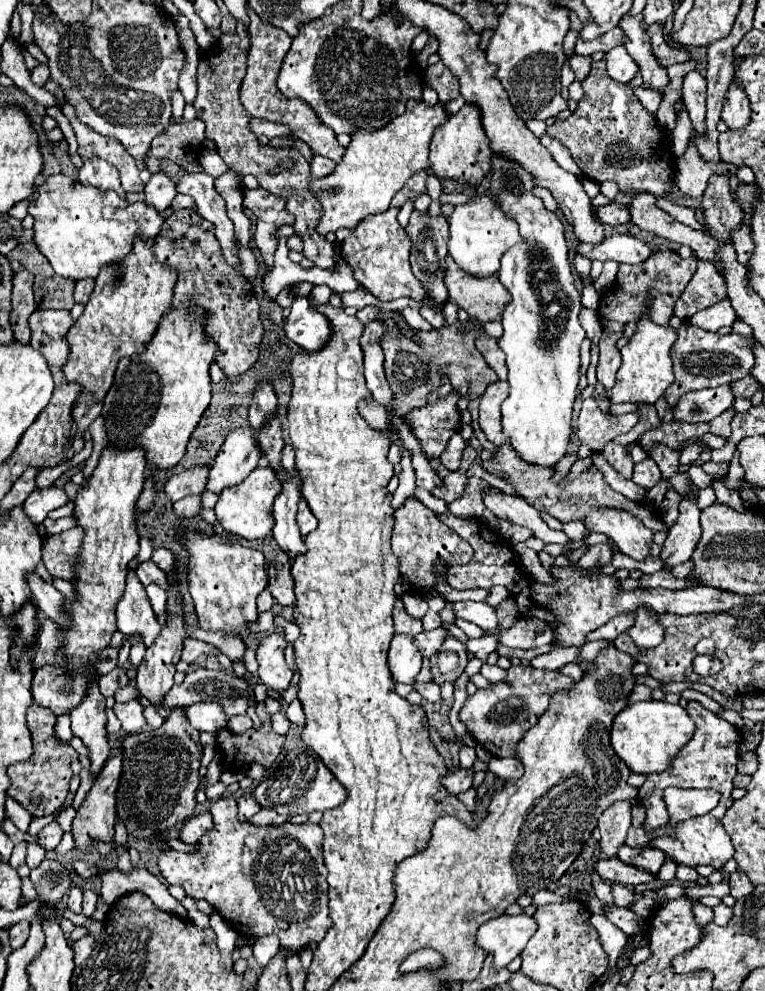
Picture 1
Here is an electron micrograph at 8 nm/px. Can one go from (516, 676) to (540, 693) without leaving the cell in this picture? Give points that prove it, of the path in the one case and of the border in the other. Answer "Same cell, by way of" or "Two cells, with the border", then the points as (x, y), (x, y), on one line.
Same cell, by way of (525, 691)

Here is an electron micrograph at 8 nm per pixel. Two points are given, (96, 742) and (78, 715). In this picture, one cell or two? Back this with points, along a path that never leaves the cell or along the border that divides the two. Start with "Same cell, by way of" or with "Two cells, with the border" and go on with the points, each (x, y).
Same cell, by way of (90, 732)

